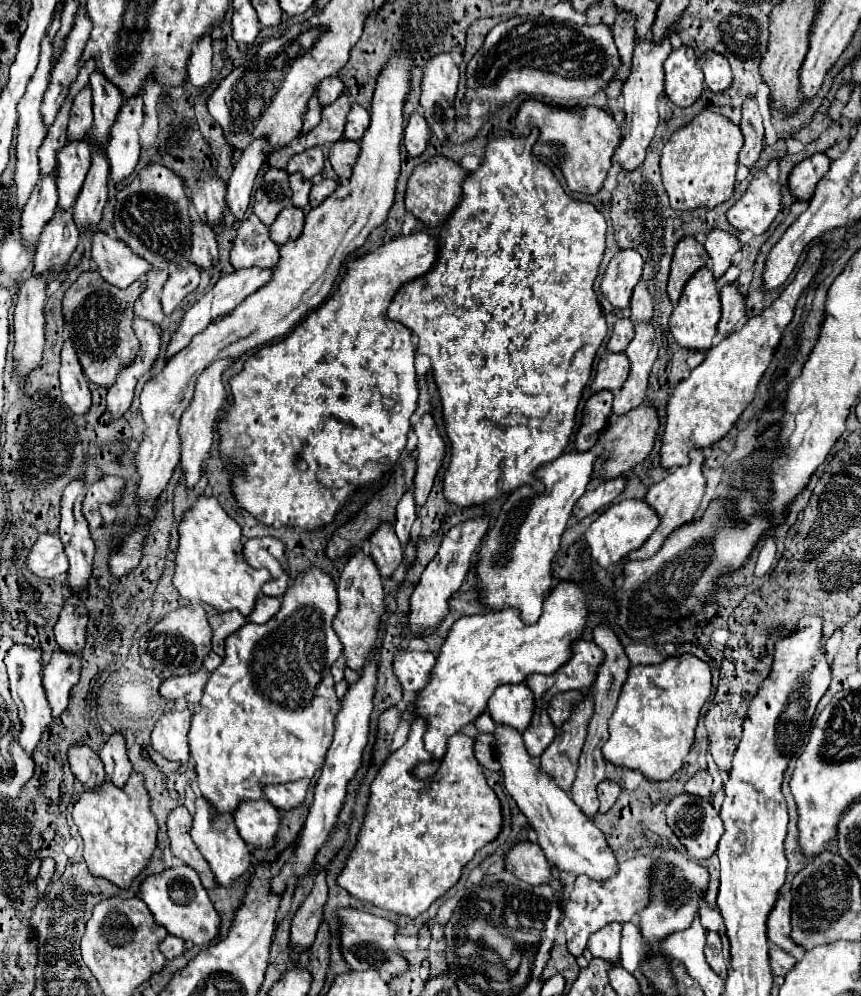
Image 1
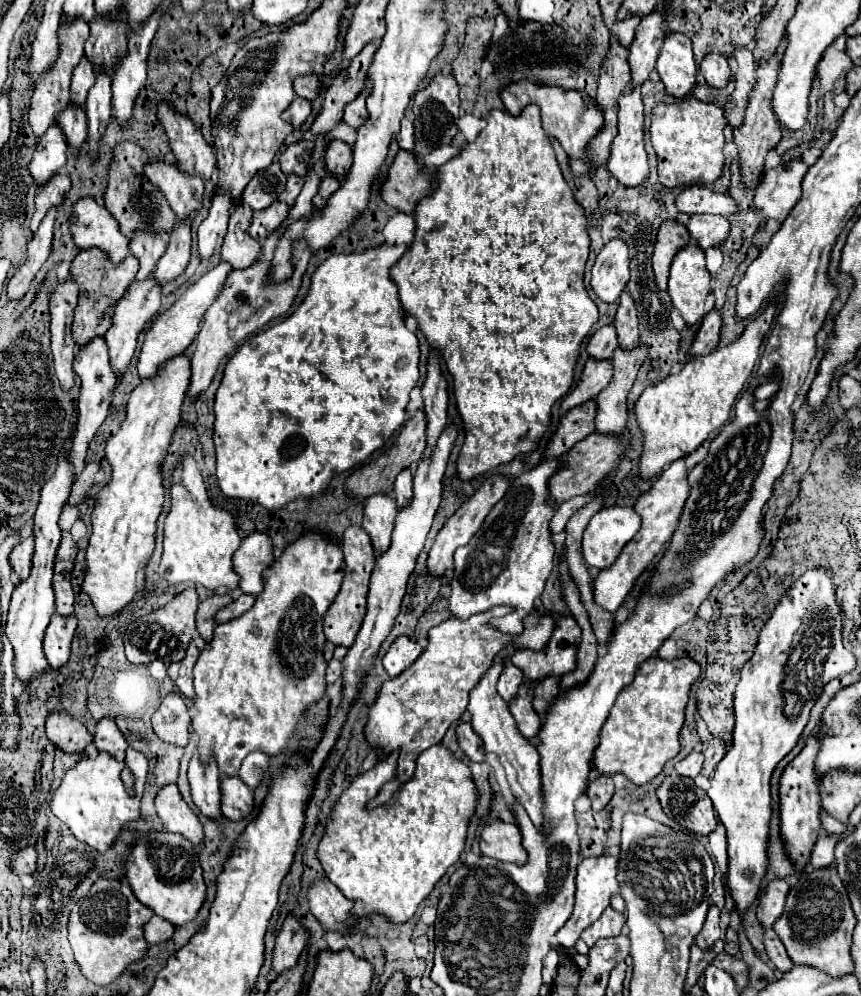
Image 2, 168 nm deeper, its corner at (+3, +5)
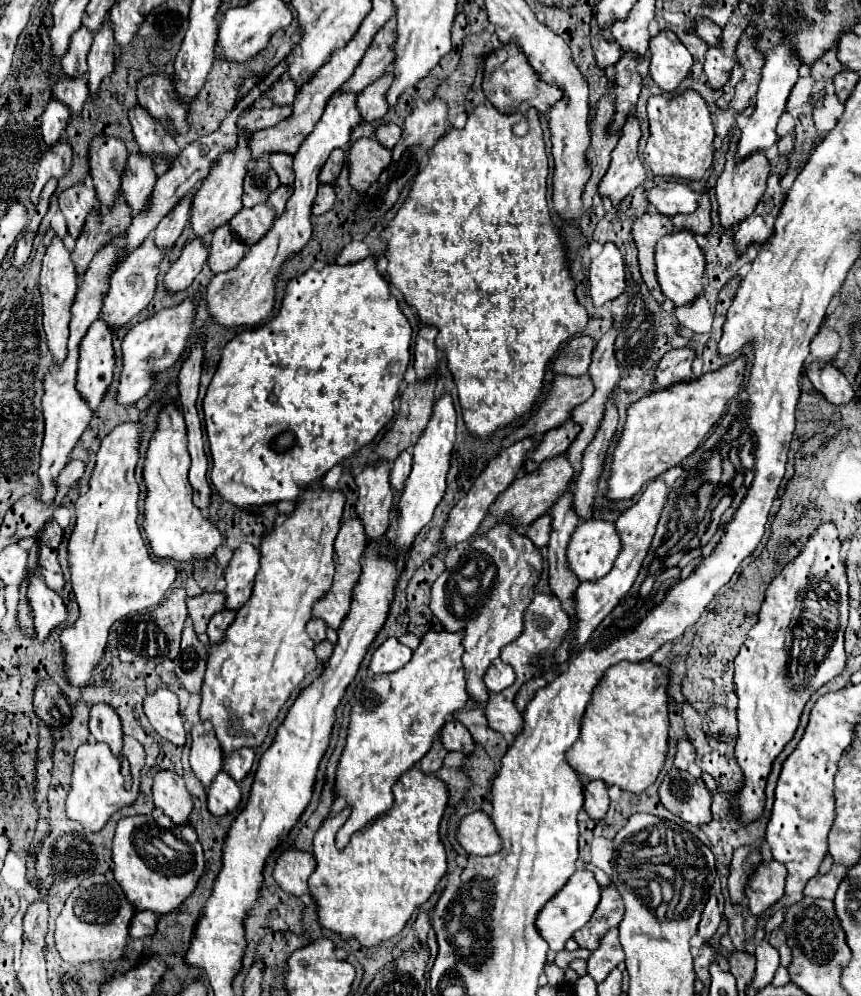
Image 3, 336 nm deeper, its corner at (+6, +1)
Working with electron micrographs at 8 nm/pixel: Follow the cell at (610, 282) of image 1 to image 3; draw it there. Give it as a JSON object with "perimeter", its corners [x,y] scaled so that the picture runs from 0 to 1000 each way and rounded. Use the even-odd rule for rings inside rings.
{"perimeter":[[[703,245],[700,253],[686,261],[684,267],[686,299],[691,307],[714,301],[726,291],[726,267],[714,245]]]}

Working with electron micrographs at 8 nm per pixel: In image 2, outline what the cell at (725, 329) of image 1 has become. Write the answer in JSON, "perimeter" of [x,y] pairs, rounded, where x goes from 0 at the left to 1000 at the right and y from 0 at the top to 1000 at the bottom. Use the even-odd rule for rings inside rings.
{"perimeter":[[[827,311],[818,317],[818,323],[806,339],[806,345],[801,349],[801,357],[815,357],[827,353],[834,347],[836,341],[836,331],[839,331],[839,317],[834,311]]]}

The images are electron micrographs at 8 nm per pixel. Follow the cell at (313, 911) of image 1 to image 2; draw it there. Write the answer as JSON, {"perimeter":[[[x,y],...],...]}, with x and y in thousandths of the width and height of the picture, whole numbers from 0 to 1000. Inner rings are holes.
{"perimeter":[[[334,918],[328,934],[321,942],[321,952],[318,952],[318,976],[330,976],[334,972],[339,972],[348,960],[348,956],[353,954],[358,946],[358,934],[353,932],[353,928],[348,926],[346,920]]]}

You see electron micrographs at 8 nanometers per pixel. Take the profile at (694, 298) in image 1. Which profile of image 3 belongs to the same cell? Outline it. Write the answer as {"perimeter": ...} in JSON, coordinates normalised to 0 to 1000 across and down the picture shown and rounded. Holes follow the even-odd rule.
{"perimeter":[[[789,231],[784,235],[777,235],[772,239],[763,241],[761,247],[761,273],[765,287],[772,295],[772,299],[782,301],[784,307],[800,305],[810,299],[810,295],[816,291],[814,279],[819,273],[819,255],[807,243],[807,237],[800,235],[800,231]]]}

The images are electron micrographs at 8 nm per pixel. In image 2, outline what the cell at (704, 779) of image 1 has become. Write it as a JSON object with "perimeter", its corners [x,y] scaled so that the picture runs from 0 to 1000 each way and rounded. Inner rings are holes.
{"perimeter":[[[801,755],[794,763],[790,763],[785,767],[785,775],[792,777],[792,779],[799,779],[799,781],[808,781],[815,773],[815,765],[818,765],[818,759],[815,755]]]}

